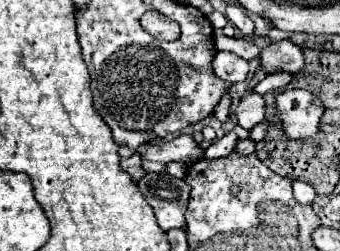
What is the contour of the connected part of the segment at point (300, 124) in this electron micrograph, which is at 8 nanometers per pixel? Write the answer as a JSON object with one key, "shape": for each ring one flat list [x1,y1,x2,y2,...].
{"shape":[[287,88,277,96,277,116,289,138,309,138,315,136,323,106,311,92]]}

